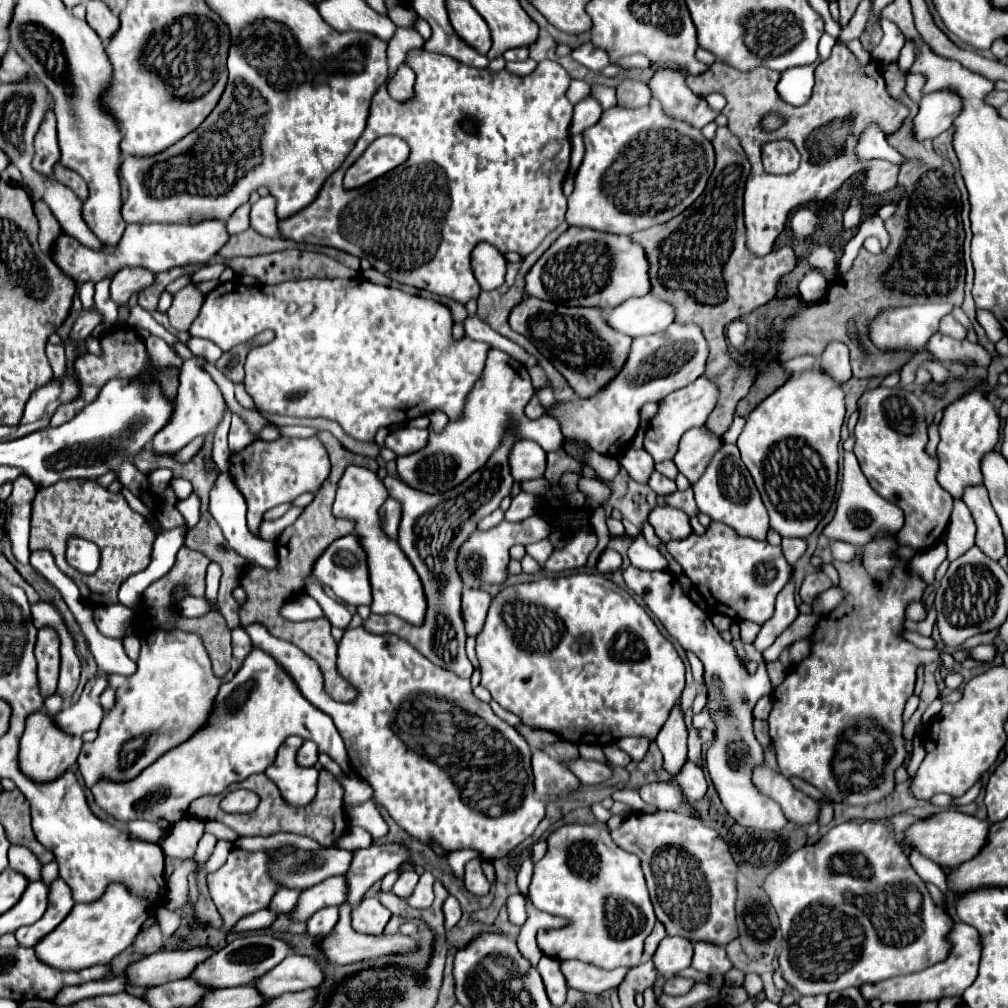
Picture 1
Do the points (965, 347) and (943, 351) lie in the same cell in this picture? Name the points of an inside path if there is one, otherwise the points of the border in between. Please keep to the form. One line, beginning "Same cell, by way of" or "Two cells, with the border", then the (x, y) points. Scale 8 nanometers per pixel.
Same cell, by way of (949, 353)

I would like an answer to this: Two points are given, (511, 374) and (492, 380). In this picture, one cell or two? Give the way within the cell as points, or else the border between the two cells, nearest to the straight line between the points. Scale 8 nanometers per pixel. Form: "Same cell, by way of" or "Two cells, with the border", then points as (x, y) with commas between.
Same cell, by way of (501, 379)

